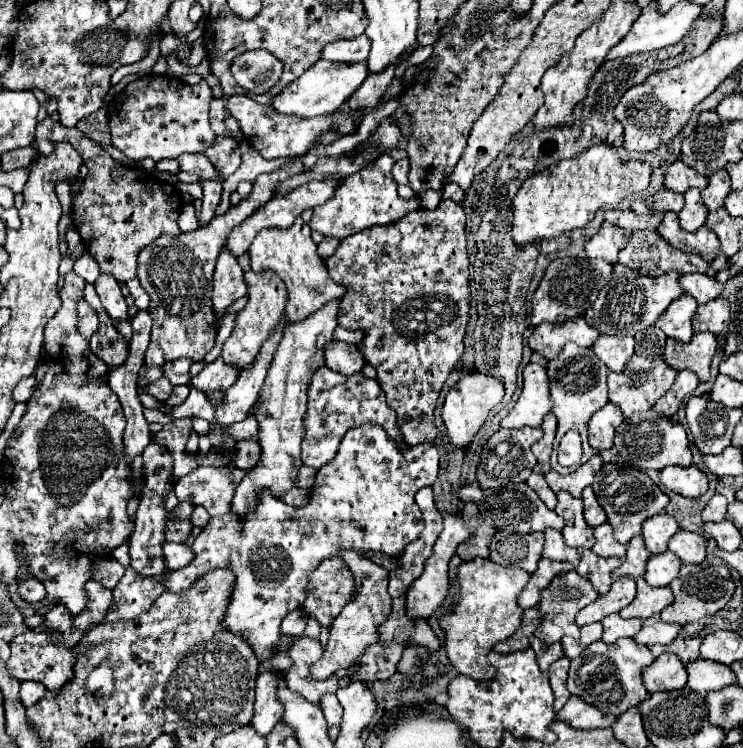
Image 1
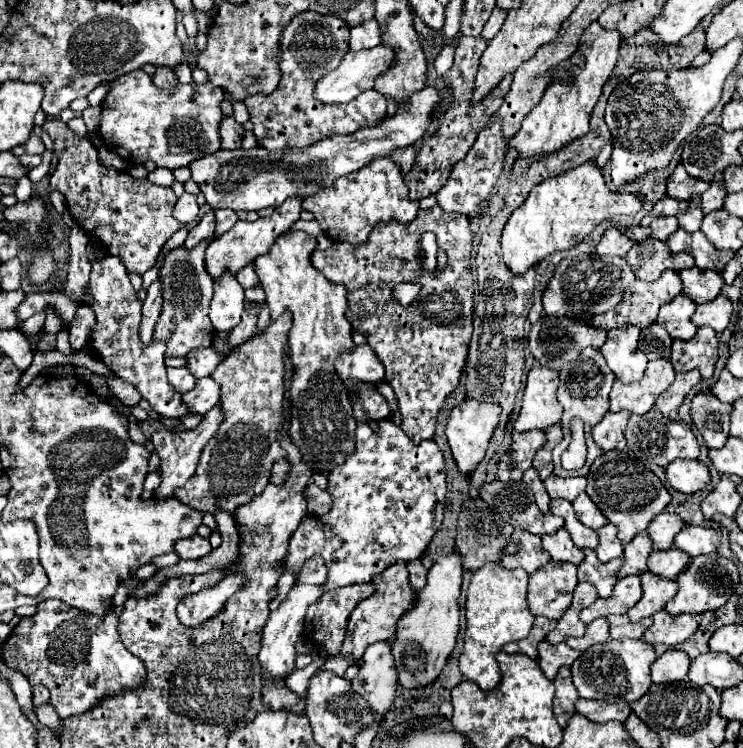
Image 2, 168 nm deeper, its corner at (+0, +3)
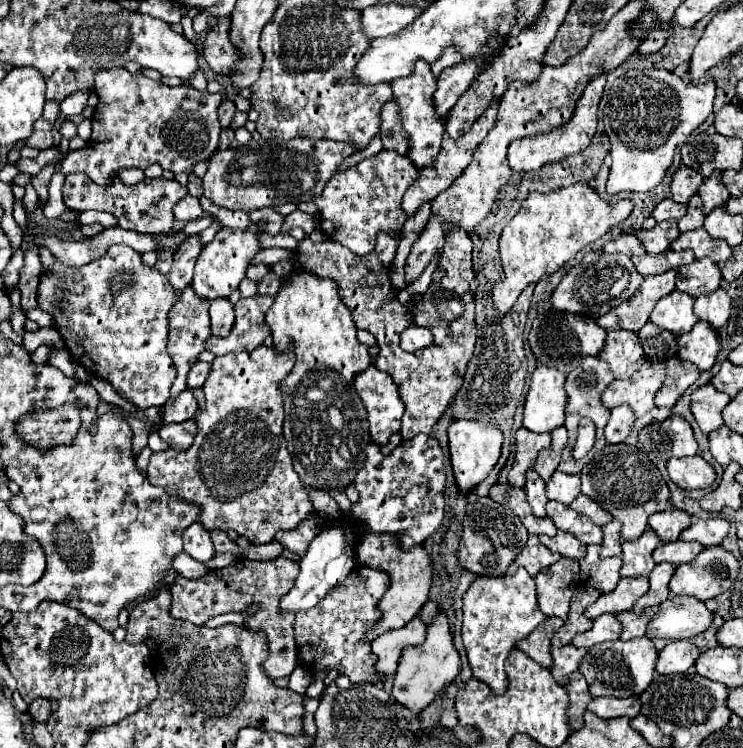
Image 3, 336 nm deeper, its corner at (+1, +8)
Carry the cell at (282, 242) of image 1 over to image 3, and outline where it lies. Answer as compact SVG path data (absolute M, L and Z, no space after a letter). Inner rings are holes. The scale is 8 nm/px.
M295 272L291 274L291 282L281 282L275 302L267 312L267 324L273 332L271 336L275 350L293 350L295 354L295 366L291 374L287 374L287 378L281 382L281 394L285 402L283 436L287 440L295 472L309 488L317 488L323 492L343 492L347 486L353 484L355 472L359 472L359 468L363 466L365 448L371 442L367 410L353 386L355 376L363 372L371 362L367 346L357 340L355 322L351 320L349 308L339 298L337 284L327 278L317 278L309 272Z

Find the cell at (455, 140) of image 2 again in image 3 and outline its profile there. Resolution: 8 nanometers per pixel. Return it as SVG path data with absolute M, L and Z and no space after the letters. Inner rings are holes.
M499 102L491 104L491 106L487 108L487 112L473 124L473 128L471 128L465 136L461 136L459 140L449 140L449 138L445 138L443 144L441 144L441 152L439 152L439 156L435 158L435 164L429 166L429 168L419 170L419 172L421 172L419 180L405 192L405 196L403 196L403 204L401 204L403 212L405 212L409 218L415 216L415 212L419 210L419 206L421 206L423 202L431 202L439 192L447 190L447 188L461 176L461 172L469 166L469 162L471 162L471 158L473 158L473 152L475 152L477 144L483 142L483 138L487 136L487 132L489 132L489 130L493 128L493 124L495 124L497 106L499 106Z

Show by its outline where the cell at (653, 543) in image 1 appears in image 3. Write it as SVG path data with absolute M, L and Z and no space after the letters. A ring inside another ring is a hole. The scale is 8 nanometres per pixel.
M667 508L659 514L649 516L649 526L657 532L661 542L675 542L679 540L679 534L691 526L693 518L685 510Z

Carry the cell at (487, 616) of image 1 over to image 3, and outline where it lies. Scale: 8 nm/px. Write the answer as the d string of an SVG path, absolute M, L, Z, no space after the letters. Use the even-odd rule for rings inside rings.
M519 568L515 576L479 576L463 594L463 644L473 670L473 676L485 682L495 694L507 690L509 678L505 672L505 660L519 640L529 636L547 616L539 610L535 580L525 568Z

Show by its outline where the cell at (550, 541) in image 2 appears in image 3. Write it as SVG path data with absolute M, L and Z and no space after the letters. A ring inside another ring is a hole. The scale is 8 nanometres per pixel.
M559 530L557 536L549 538L549 536L541 536L539 538L549 550L555 550L559 552L561 556L567 556L567 558L577 558L581 560L585 556L585 544L581 540L577 540L573 534L569 532L563 532Z

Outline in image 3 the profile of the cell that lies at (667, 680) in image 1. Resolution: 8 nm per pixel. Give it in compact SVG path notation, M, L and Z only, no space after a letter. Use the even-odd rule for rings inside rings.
M673 640L661 650L657 658L657 672L659 674L687 672L697 658L699 648L691 640Z

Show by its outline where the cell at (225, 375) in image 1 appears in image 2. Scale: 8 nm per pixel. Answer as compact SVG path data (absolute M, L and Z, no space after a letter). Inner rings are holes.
M210 377L198 379L194 389L186 391L182 395L182 401L194 411L194 413L206 413L208 409L212 409L220 399L220 385L216 385L216 381L212 381Z

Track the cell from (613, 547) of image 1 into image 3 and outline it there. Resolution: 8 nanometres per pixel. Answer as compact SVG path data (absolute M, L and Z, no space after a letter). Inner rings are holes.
M611 520L603 526L603 544L601 544L601 556L621 556L621 524L619 520Z

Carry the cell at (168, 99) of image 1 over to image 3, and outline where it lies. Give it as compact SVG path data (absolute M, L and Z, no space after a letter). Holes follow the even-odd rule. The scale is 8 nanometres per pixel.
M125 68L99 72L95 76L95 92L99 96L99 104L91 118L91 138L85 148L71 150L61 162L59 170L65 176L83 172L95 184L111 184L121 170L145 170L151 164L159 164L163 170L171 170L173 174L191 174L193 164L209 160L217 150L221 132L217 106L225 98L223 94L209 94L207 90L199 92L187 84L171 88L159 80L145 78L141 72L129 74ZM175 134L181 136L179 142L173 142Z

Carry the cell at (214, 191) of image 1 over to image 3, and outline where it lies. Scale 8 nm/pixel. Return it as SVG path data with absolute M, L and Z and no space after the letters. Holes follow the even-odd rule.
M191 236L179 252L175 252L173 256L173 268L171 272L167 274L169 282L183 290L191 284L191 278L193 278L193 268L195 268L195 262L197 262L197 256L201 252L201 244L199 244L199 238L197 236Z

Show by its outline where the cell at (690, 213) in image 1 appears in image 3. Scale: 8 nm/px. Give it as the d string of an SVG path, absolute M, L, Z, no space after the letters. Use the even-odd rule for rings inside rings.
M695 194L689 204L687 204L687 214L679 220L679 230L681 232L691 232L703 226L705 214L703 214L703 206L701 206L701 198Z

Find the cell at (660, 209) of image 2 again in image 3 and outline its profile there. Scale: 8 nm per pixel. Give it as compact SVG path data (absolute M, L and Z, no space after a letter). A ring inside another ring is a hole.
M665 198L663 202L657 204L657 208L653 210L651 216L657 222L663 222L663 220L679 220L679 218L685 216L685 212L687 212L687 206L685 204L677 204L677 202Z

